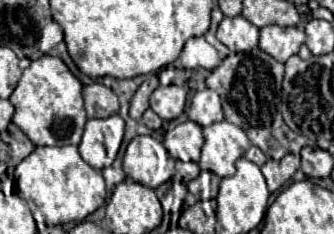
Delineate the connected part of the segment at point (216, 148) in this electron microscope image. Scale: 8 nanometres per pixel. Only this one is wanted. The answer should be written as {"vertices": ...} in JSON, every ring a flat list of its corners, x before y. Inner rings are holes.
{"vertices":[[223,120,203,128,203,136,205,136,205,144,201,150,199,168,209,170,221,178,233,176,235,162,251,146,247,134,239,126]]}

